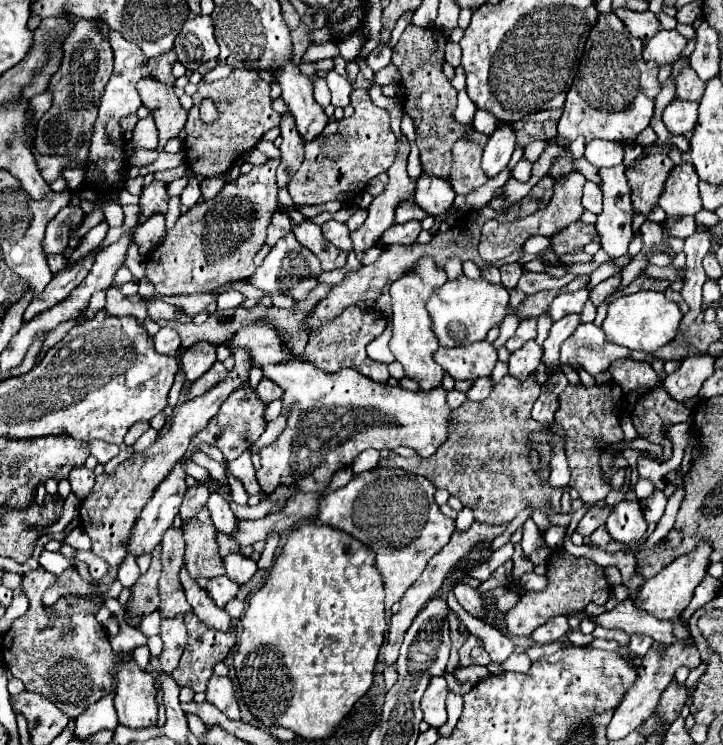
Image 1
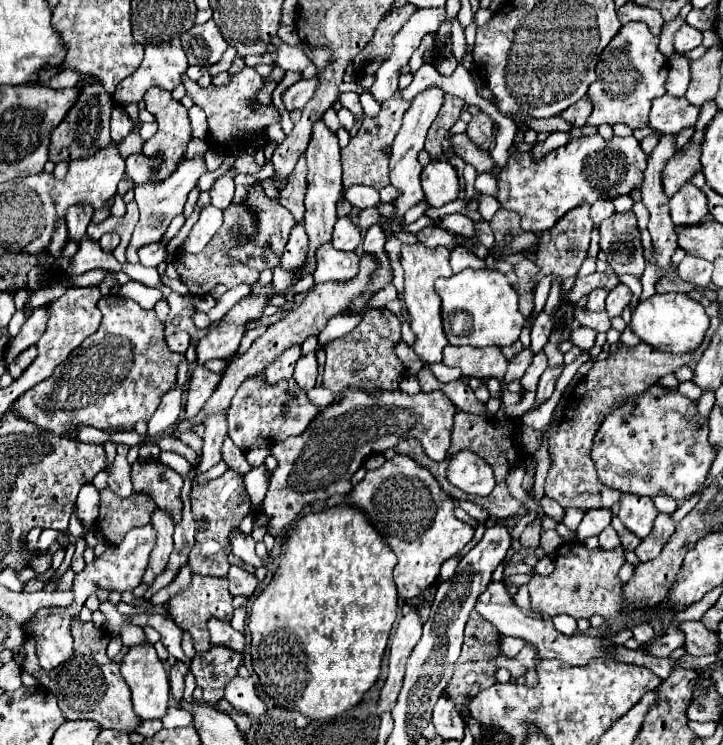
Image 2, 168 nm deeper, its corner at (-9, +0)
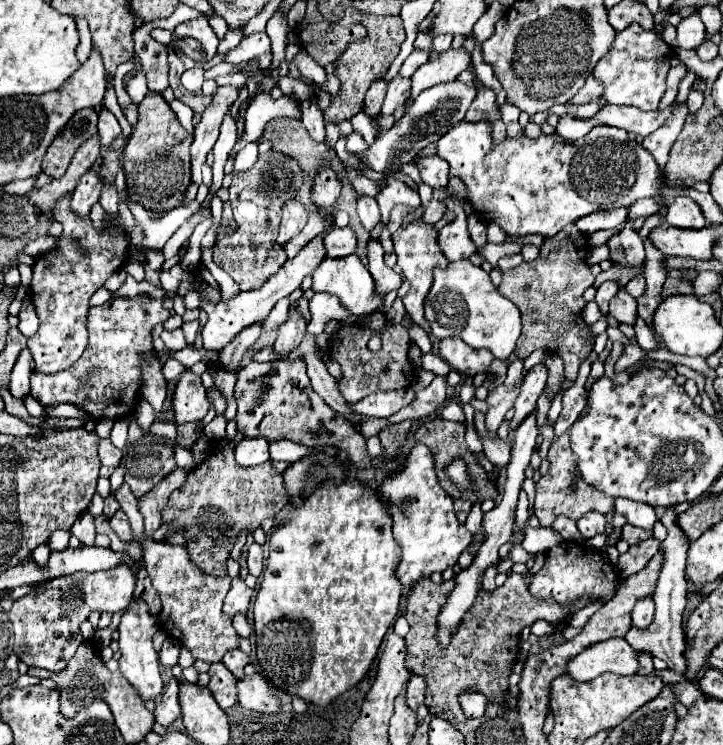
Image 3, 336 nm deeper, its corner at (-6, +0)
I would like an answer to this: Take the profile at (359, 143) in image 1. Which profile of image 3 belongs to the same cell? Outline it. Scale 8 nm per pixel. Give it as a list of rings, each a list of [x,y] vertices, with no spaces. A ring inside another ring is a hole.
[[[396,76],[388,86],[388,94],[386,94],[386,100],[382,106],[382,114],[394,114],[396,106],[404,104],[410,98],[410,86],[412,86],[410,78]]]

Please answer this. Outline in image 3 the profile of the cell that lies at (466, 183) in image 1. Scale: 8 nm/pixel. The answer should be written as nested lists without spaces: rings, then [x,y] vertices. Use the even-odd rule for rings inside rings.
[[[482,88],[476,96],[476,100],[472,102],[468,114],[466,114],[468,122],[480,122],[480,120],[492,120],[494,126],[494,140],[504,140],[506,136],[506,126],[498,114],[496,108],[496,94],[490,88]]]

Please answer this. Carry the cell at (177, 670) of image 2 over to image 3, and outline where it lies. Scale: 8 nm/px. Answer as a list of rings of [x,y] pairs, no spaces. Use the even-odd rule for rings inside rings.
[[[176,678],[164,688],[160,702],[156,704],[154,710],[154,718],[158,724],[162,724],[164,728],[168,728],[176,718],[180,716],[180,704],[178,704],[178,682]]]

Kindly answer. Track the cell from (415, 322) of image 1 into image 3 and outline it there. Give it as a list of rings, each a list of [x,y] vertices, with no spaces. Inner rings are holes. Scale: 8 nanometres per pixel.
[[[414,218],[406,228],[396,230],[392,240],[394,240],[396,256],[398,256],[398,266],[402,268],[402,274],[410,282],[410,290],[404,296],[406,312],[412,316],[414,324],[422,326],[428,332],[428,322],[424,320],[424,298],[432,286],[432,270],[434,270],[434,266],[440,266],[440,268],[448,266],[448,260],[446,260],[442,248],[438,246],[438,230],[430,224],[424,224],[422,218]]]

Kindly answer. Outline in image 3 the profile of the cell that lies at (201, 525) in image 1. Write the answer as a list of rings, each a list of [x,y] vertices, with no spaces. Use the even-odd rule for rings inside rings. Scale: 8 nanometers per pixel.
[[[212,440],[206,460],[188,472],[188,480],[182,488],[172,492],[162,512],[162,524],[168,524],[166,538],[176,532],[186,534],[186,550],[204,574],[226,576],[226,560],[238,534],[260,528],[266,518],[276,516],[288,502],[290,496],[284,490],[284,478],[276,472],[272,462],[240,466],[234,460],[230,444]]]

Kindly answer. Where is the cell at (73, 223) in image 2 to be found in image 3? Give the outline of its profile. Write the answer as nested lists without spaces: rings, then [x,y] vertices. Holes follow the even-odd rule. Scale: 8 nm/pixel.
[[[94,170],[86,172],[76,184],[76,190],[72,196],[72,210],[78,216],[88,216],[92,204],[98,202],[100,198],[100,190],[102,190],[102,178],[98,176],[98,172]]]

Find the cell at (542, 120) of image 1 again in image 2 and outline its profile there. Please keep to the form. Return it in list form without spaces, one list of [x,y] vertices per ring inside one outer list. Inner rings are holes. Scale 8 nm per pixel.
[[[581,98],[579,102],[575,102],[567,110],[563,110],[559,116],[565,118],[571,126],[583,126],[587,122],[589,114],[591,114],[591,102],[587,98]]]

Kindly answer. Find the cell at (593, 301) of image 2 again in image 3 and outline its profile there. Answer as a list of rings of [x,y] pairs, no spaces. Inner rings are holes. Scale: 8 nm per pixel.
[[[608,280],[608,282],[604,282],[604,284],[598,288],[598,292],[596,292],[596,302],[598,302],[602,314],[608,314],[608,302],[616,296],[618,290],[620,290],[620,284],[618,284],[616,280]]]

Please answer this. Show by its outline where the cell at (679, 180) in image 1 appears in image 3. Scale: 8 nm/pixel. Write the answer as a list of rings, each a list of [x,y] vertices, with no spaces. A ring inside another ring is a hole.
[[[686,196],[672,200],[666,212],[666,222],[674,228],[704,228],[706,218],[700,212],[700,206]]]

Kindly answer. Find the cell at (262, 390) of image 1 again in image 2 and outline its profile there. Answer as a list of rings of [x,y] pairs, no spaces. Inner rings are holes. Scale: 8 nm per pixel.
[[[299,346],[289,348],[287,352],[283,352],[283,356],[279,356],[279,360],[275,360],[275,364],[269,364],[265,368],[265,380],[267,382],[281,382],[281,380],[291,378],[297,360],[299,360]]]

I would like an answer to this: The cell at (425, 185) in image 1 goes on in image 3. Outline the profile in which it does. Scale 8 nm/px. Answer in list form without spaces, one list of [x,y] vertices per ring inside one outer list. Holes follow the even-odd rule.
[[[438,154],[432,156],[420,156],[416,160],[416,166],[420,170],[422,182],[426,182],[432,188],[442,188],[448,184],[448,162],[442,160]]]

